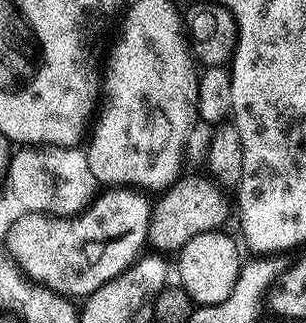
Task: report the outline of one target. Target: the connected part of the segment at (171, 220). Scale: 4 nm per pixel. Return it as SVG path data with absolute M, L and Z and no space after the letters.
M198 174L179 176L170 186L157 195L150 207L150 223L148 224L147 243L155 251L177 252L200 232L222 230L226 222L226 198L223 187L209 177L201 178Z

